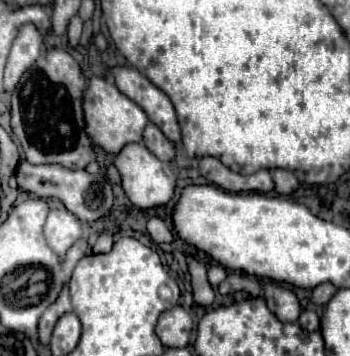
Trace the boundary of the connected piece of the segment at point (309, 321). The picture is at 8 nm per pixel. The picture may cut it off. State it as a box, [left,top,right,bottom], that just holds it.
[298,311,320,331]

